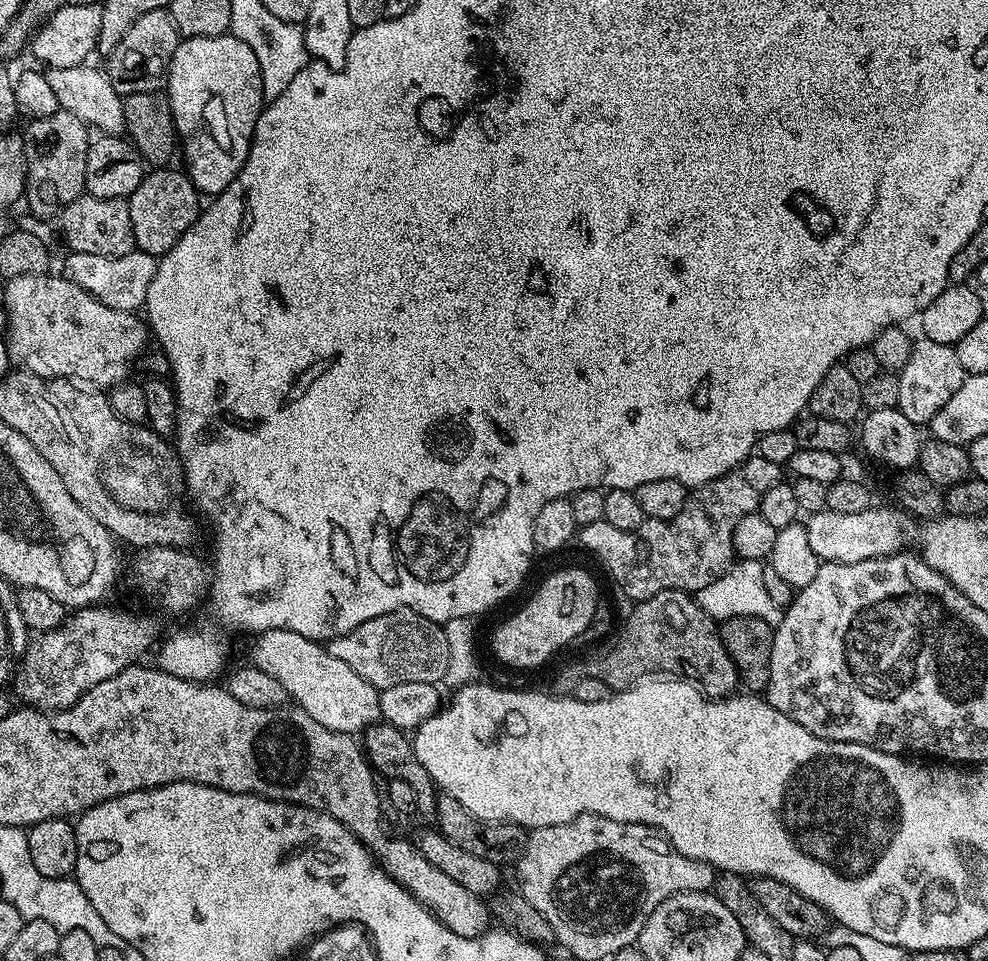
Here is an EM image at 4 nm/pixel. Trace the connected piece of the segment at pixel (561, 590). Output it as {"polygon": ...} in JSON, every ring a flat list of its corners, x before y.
{"polygon":[[560,568,552,572,536,588,536,593,517,610,508,616,492,632,492,652,504,664,512,668,536,668,544,664,559,648,567,646,571,640,579,641,583,631,590,626,595,608,602,601,596,580,584,568]]}

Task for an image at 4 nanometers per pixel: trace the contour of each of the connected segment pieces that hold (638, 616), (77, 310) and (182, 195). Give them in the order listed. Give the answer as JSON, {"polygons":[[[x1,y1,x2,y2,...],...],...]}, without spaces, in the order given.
{"polygons":[[[671,588,633,603,631,607,632,613,625,618,624,625,611,633,612,645,605,650,604,656,566,665,552,684,553,693,575,693,576,684,587,676,606,682,609,690,623,690,639,680,661,674,698,682,700,691,709,698,723,698,737,691,741,679,722,642,717,621,702,610,695,595]],[[45,274,14,276,4,288,4,308,8,311,8,359,17,369,45,376,47,380,63,378,91,386,96,390,111,390,127,381,132,363,150,344,150,332,139,315,119,312,95,300,82,286,64,279,63,275]],[[160,166,149,171,142,178,138,190,126,198,130,210,130,226,134,226,136,248,157,258,165,256,170,246,174,246,174,242,178,242,178,238,190,230,202,211,201,193,192,185,187,171,179,171,175,172,172,166]]]}

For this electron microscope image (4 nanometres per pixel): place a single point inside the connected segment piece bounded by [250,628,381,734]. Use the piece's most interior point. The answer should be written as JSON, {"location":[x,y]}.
{"location":[335,695]}

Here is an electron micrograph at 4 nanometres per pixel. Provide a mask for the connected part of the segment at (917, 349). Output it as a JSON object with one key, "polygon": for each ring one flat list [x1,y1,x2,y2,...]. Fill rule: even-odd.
{"polygon":[[917,339,912,346,910,362,898,373,900,389,898,390,898,407,910,422,924,426,950,401,962,386,966,374,962,370,962,362,958,362,958,354,951,344,930,342]]}

